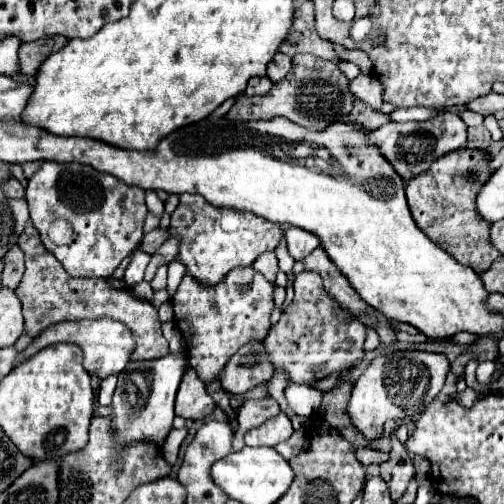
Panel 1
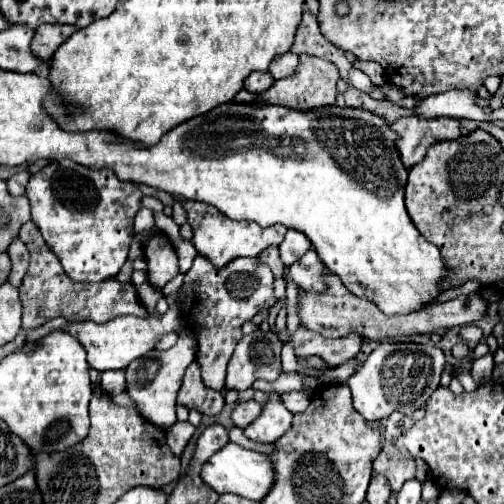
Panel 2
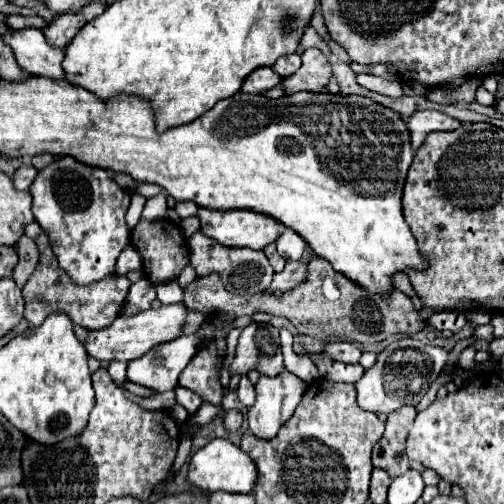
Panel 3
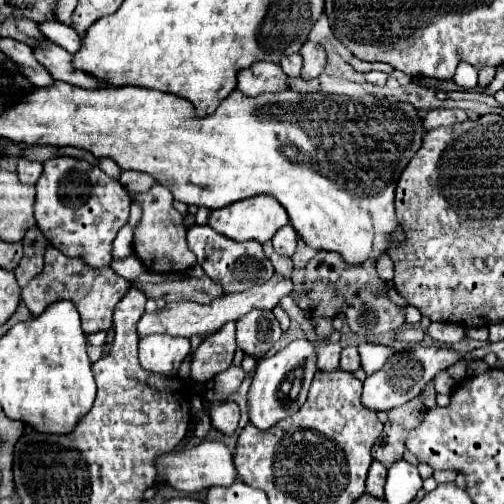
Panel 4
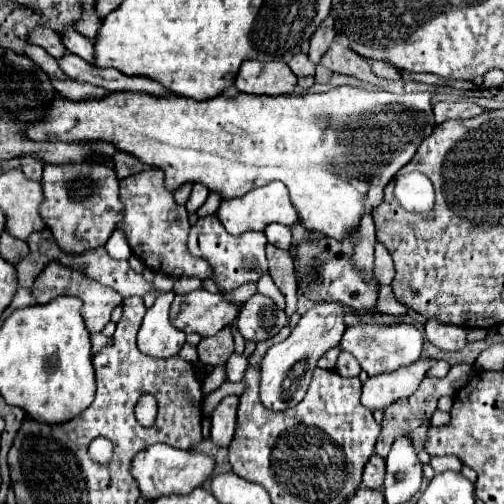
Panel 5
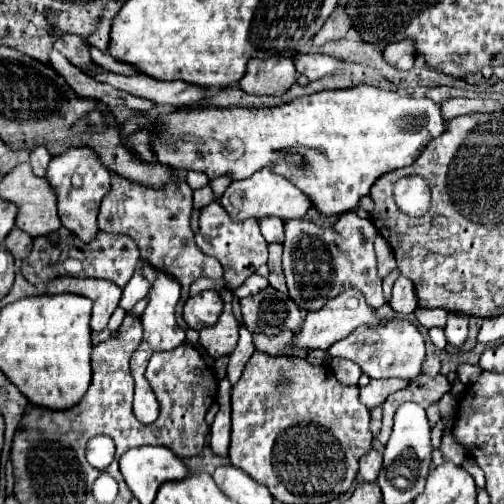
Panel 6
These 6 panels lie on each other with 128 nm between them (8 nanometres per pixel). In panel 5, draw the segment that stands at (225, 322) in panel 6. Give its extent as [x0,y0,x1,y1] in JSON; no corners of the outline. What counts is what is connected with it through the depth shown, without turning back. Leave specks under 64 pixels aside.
[173,277,234,366]

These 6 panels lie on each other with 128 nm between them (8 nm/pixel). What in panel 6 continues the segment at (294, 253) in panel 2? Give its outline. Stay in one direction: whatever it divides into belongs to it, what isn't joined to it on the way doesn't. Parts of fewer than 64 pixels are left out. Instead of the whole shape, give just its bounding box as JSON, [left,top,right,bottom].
[260,218,284,244]

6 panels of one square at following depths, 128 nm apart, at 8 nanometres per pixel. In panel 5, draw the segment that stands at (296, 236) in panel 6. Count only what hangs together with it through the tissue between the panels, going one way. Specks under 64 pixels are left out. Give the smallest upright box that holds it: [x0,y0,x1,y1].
[296,232,378,310]

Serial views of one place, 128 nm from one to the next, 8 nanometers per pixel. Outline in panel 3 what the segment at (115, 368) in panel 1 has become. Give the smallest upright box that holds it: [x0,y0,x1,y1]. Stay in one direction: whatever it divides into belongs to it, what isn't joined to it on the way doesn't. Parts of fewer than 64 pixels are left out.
[86,304,186,362]

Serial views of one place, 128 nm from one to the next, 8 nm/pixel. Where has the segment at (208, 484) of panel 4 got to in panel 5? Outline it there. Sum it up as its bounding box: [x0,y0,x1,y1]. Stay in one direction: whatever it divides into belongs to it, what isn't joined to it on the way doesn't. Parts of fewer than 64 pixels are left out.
[132,444,216,498]

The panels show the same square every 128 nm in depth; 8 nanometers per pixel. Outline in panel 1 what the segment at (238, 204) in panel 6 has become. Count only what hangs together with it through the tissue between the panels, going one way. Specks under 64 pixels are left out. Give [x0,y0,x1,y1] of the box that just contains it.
[170,194,282,286]

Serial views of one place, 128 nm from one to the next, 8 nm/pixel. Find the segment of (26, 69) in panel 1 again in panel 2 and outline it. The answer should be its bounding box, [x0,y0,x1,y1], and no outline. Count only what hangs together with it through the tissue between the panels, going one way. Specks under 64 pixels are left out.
[30,24,76,60]

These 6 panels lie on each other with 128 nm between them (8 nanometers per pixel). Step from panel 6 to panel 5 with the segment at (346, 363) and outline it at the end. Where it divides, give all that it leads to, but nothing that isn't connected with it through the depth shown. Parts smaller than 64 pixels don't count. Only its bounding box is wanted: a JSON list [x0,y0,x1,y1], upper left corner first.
[336,352,362,378]

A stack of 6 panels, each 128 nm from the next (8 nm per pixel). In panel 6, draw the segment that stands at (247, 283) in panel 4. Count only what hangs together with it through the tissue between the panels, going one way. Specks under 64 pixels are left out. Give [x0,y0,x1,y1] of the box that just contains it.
[194,202,268,290]

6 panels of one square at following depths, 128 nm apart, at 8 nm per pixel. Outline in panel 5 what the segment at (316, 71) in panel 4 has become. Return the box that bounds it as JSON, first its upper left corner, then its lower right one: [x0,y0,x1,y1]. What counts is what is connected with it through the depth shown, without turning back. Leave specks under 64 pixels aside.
[308,26,336,64]

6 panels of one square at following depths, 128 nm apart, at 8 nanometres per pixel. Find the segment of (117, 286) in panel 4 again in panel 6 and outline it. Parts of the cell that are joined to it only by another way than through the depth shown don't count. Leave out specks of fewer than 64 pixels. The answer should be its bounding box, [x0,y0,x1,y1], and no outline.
[46,276,122,330]

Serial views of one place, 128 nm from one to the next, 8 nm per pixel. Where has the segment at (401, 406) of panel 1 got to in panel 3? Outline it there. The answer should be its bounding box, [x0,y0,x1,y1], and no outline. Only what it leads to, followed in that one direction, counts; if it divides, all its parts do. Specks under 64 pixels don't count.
[354,338,448,414]

